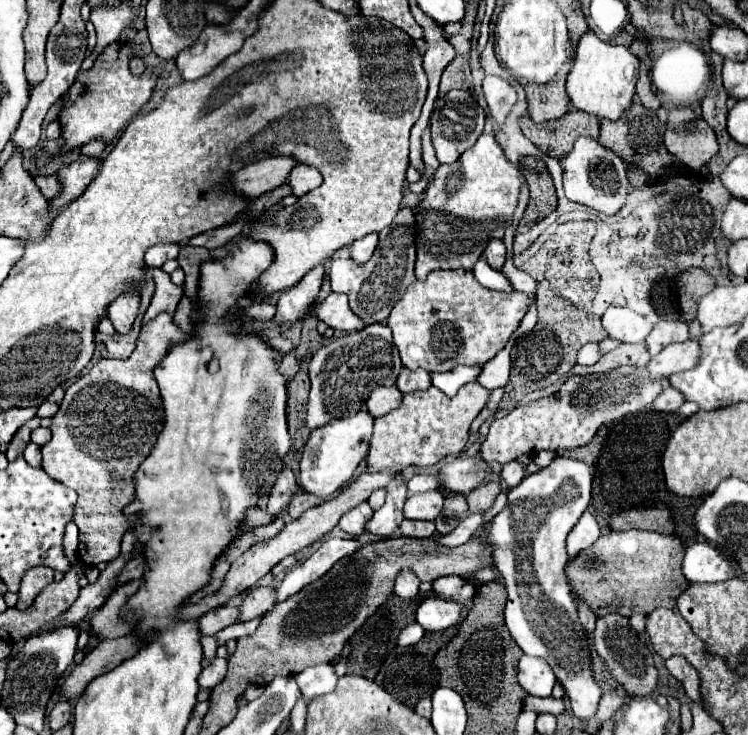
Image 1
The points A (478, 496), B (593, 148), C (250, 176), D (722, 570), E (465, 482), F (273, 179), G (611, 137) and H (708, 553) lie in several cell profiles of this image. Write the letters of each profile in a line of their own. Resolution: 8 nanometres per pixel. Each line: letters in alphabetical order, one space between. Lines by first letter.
A
B
C F
D H
E
G

